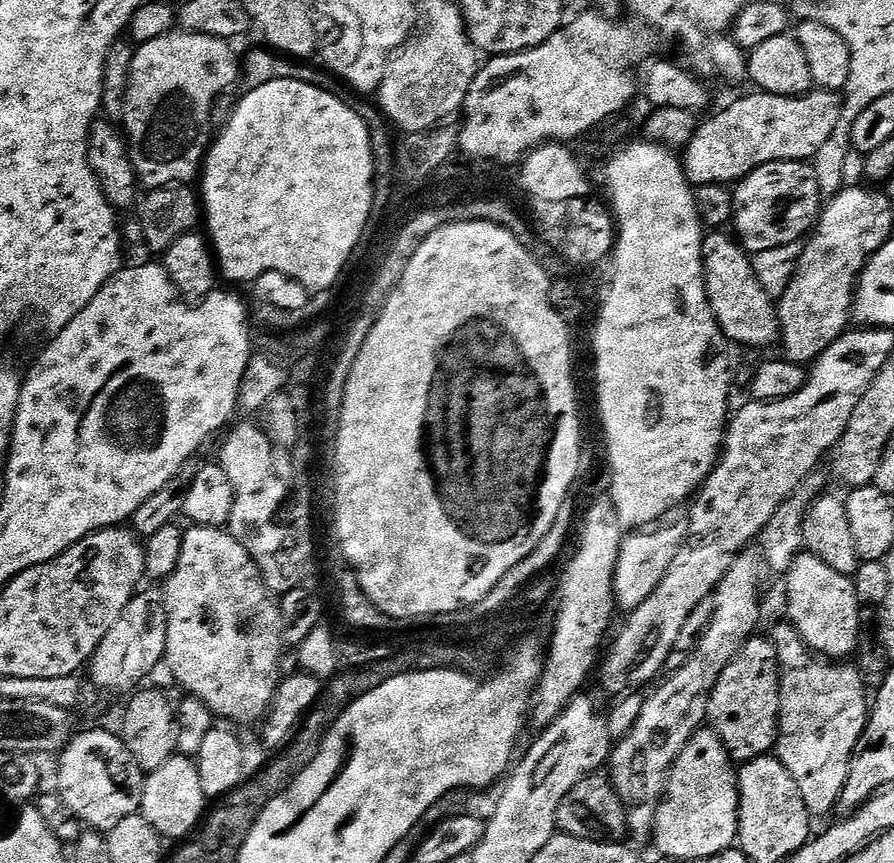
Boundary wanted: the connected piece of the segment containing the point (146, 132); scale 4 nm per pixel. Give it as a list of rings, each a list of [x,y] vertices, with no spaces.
[[[179,30],[168,32],[162,38],[154,38],[154,42],[146,42],[136,48],[124,99],[122,131],[128,142],[135,179],[141,185],[144,183],[145,189],[188,186],[193,183],[191,180],[195,176],[197,179],[201,175],[210,147],[208,131],[212,128],[212,107],[216,99],[238,80],[238,56],[232,53],[232,48],[229,41]]]

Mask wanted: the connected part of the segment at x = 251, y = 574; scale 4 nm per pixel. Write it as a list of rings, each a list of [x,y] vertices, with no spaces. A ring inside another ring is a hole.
[[[189,527],[184,533],[182,558],[178,558],[178,566],[162,591],[169,616],[164,660],[177,685],[184,687],[189,697],[201,700],[213,717],[221,716],[224,719],[221,721],[259,725],[267,717],[280,687],[280,655],[286,652],[286,645],[279,603],[260,576],[252,556],[224,528]]]

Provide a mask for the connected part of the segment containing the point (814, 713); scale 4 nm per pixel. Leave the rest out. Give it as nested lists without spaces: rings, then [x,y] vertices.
[[[783,622],[770,633],[772,645],[776,647],[778,654],[778,662],[780,663],[780,723],[778,725],[778,735],[776,737],[776,747],[774,755],[777,760],[782,762],[782,766],[786,766],[786,770],[790,770],[790,778],[794,778],[794,782],[798,782],[798,790],[802,794],[802,802],[806,802],[809,813],[813,817],[819,818],[827,812],[836,812],[840,803],[840,795],[846,786],[846,778],[850,774],[850,762],[854,750],[858,746],[858,742],[862,738],[864,728],[868,724],[868,714],[870,711],[870,692],[864,687],[864,679],[860,676],[860,670],[852,662],[833,662],[813,651],[811,651],[804,639],[799,636],[792,627],[791,623]]]

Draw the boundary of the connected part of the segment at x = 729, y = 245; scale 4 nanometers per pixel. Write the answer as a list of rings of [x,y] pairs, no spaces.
[[[712,230],[705,235],[704,285],[725,340],[744,348],[768,348],[779,341],[780,322],[774,298],[762,290],[762,282],[758,282],[758,274],[754,274],[752,256],[727,231]]]

